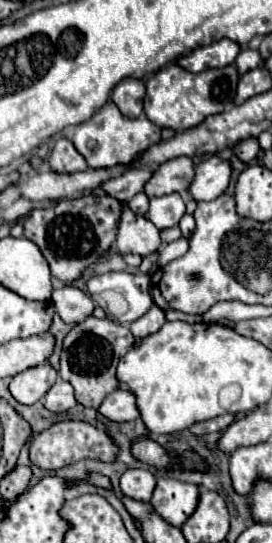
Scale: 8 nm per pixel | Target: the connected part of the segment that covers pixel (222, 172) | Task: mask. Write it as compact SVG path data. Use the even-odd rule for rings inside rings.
M213 155L195 167L195 179L191 183L191 195L195 201L213 201L227 187L231 179L231 163Z

